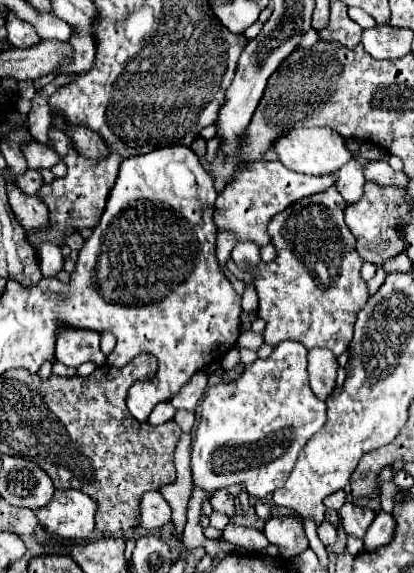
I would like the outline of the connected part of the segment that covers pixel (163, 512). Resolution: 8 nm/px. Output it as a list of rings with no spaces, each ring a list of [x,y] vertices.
[[[156,491],[144,495],[140,503],[140,527],[158,529],[170,521],[172,521],[172,507],[168,505],[168,501]]]

